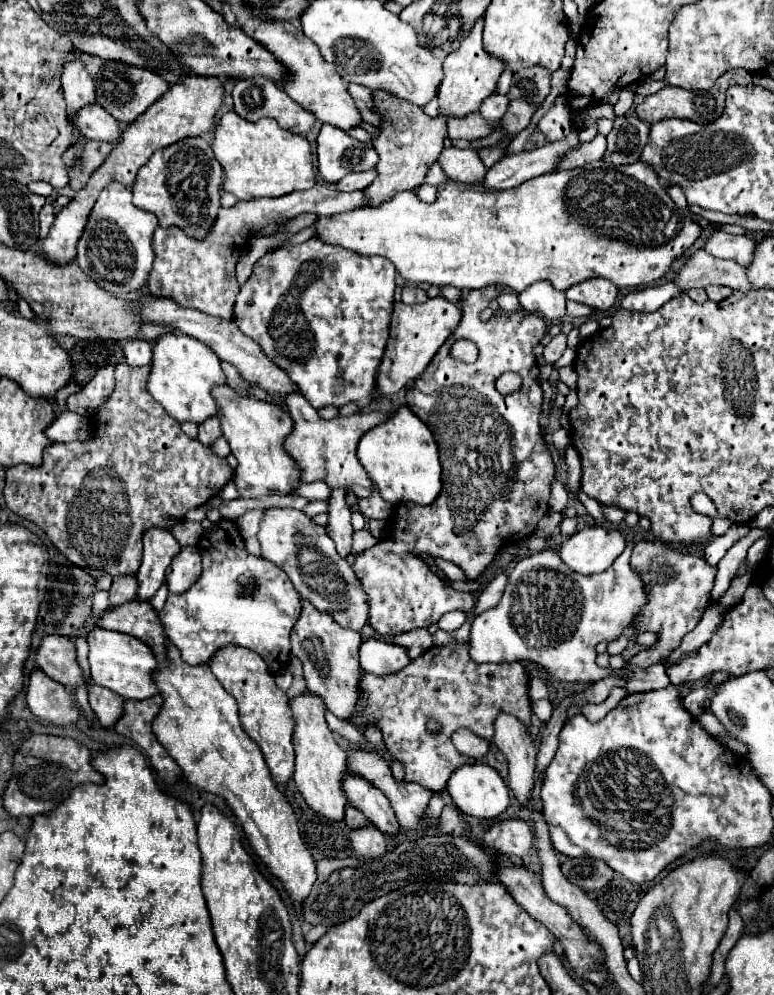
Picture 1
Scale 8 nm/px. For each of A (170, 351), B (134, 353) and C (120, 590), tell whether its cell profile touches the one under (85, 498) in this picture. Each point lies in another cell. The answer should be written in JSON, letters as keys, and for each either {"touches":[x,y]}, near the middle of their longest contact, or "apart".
{"A":{"touches":[156,401]},"B":{"touches":[135,366]},"C":{"touches":[123,574]}}

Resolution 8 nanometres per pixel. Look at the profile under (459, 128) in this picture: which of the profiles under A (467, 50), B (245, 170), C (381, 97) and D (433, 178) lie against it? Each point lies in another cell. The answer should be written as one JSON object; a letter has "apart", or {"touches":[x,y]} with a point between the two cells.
{"A":{"touches":[463,116]},"B":"apart","C":{"touches":[447,126]},"D":"apart"}

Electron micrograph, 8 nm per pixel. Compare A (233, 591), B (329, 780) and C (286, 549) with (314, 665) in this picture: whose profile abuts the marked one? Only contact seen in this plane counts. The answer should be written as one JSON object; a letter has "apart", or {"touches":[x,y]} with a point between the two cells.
{"A":{"touches":[293,626]},"B":{"touches":[319,697]},"C":{"touches":[331,616]}}

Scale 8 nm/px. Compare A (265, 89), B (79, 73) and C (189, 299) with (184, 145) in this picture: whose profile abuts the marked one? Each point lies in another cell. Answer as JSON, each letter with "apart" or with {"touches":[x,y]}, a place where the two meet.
{"A":"apart","B":"apart","C":{"touches":[186,231]}}

